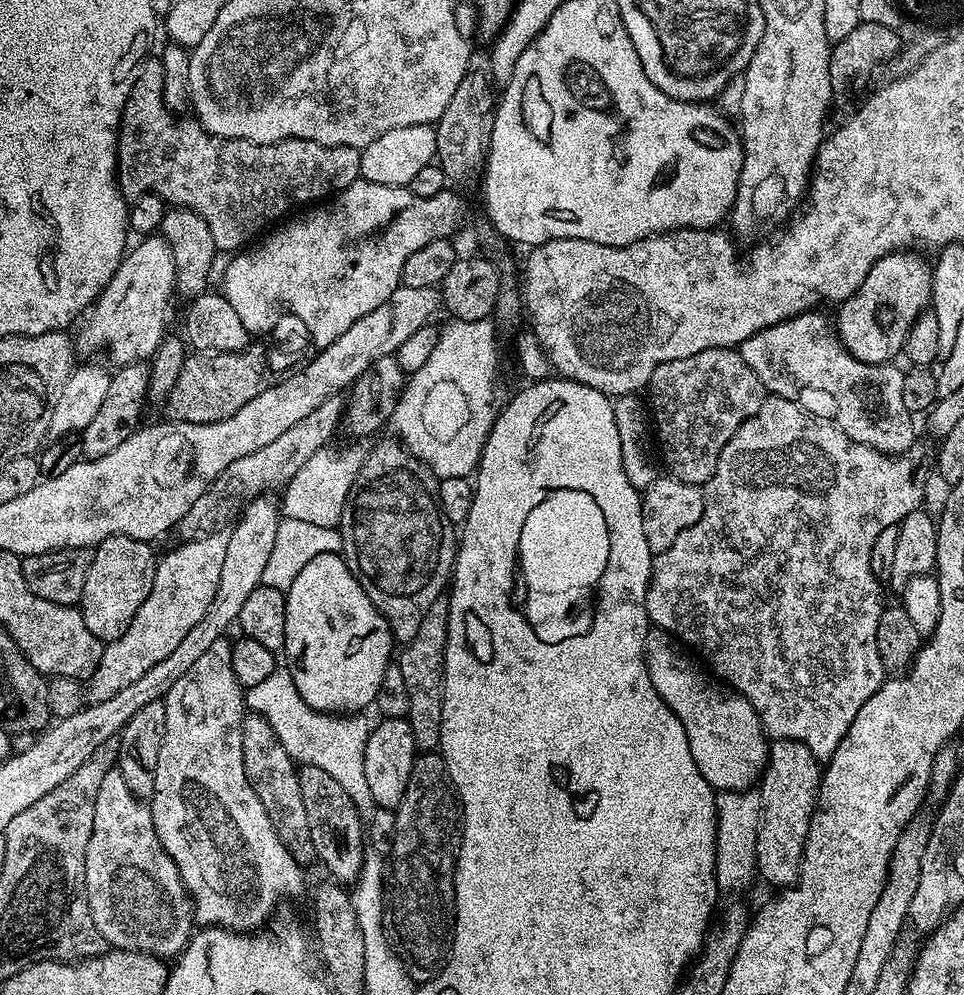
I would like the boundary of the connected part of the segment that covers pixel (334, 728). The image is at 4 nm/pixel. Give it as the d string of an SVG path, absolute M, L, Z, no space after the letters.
M277 670L264 682L258 682L258 686L247 689L244 703L248 712L257 712L266 718L266 722L270 722L270 727L278 736L278 742L286 746L286 754L290 754L294 762L326 770L326 774L332 775L342 785L342 790L350 794L350 802L354 802L361 814L372 811L374 805L370 785L366 783L364 761L370 724L363 720L363 715L315 712L310 706L306 706L287 670Z

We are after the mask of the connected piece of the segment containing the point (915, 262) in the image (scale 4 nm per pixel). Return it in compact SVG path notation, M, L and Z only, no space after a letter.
M916 250L883 256L874 262L860 289L839 305L840 313L834 316L836 335L854 358L871 364L887 364L903 353L914 322L932 302L933 265L920 256L923 255Z

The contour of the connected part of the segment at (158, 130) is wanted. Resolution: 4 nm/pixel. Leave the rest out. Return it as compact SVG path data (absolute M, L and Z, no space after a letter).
M146 58L140 63L134 86L130 86L130 94L122 110L120 132L116 136L116 174L120 191L128 198L141 196L143 192L152 192L155 196L160 196L165 205L194 210L194 214L198 214L202 222L210 226L214 246L221 253L235 253L249 243L247 240L251 236L259 237L265 231L264 220L279 221L285 214L293 211L291 208L295 204L308 206L313 202L323 201L333 194L343 192L361 179L359 148L341 144L322 146L309 140L283 140L277 144L227 140L211 136L194 118L180 120L184 118L177 118L164 105L162 98L164 61L160 58L152 59Z

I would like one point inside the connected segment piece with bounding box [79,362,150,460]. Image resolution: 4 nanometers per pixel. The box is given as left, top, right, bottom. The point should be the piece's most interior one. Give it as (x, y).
(119, 417)

